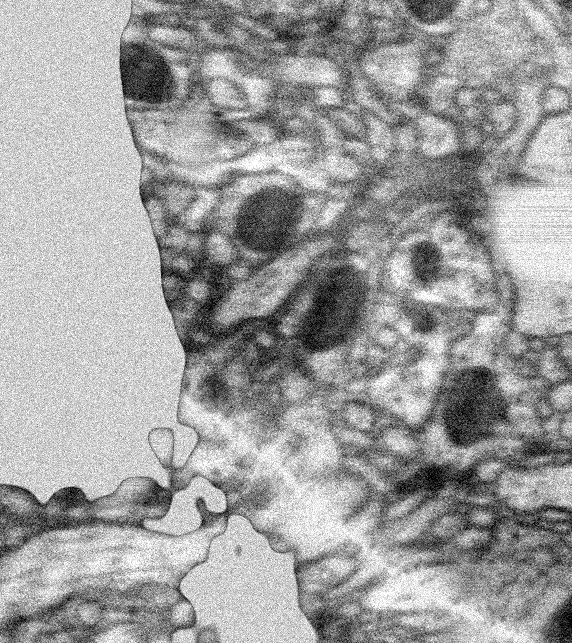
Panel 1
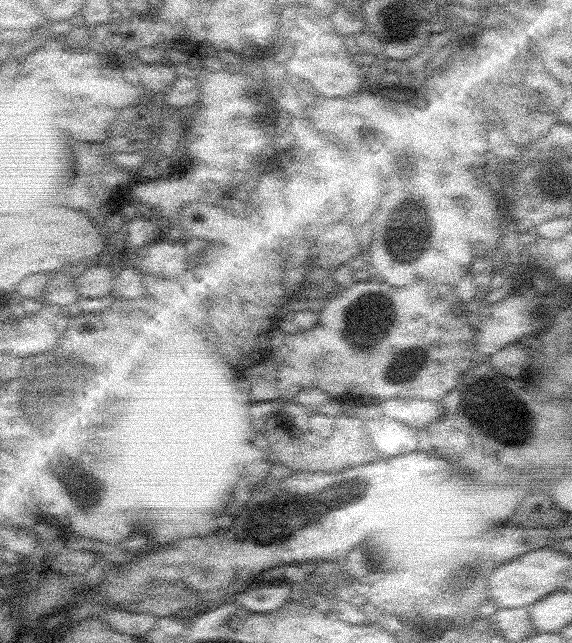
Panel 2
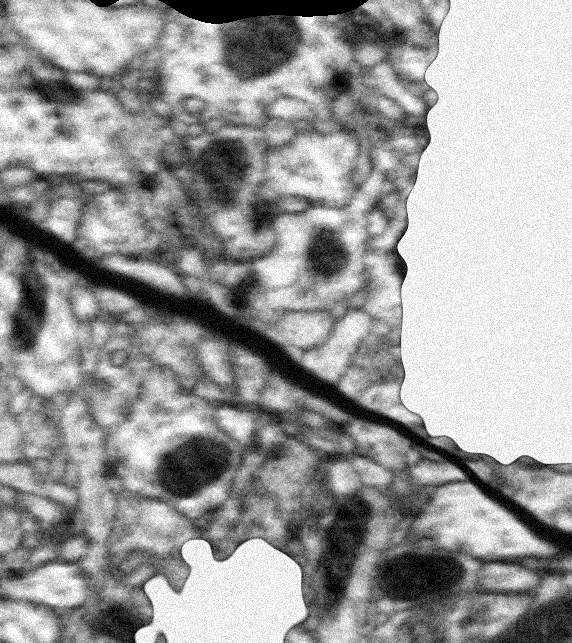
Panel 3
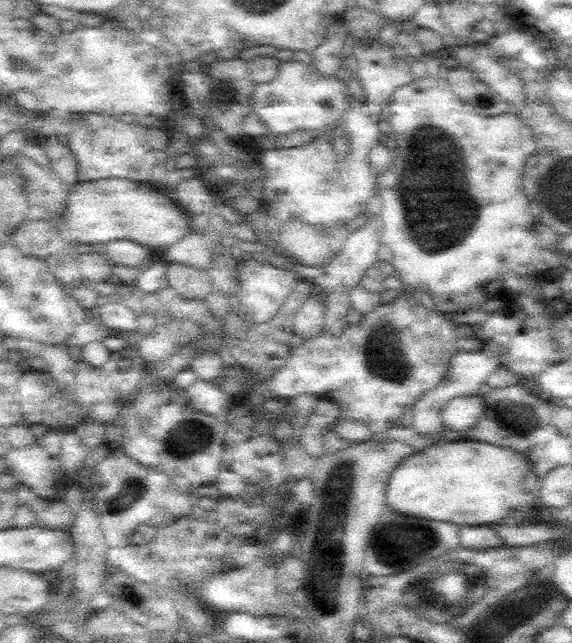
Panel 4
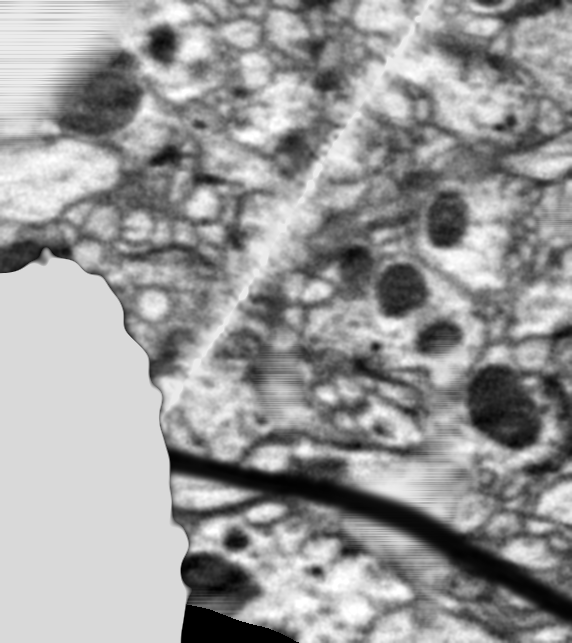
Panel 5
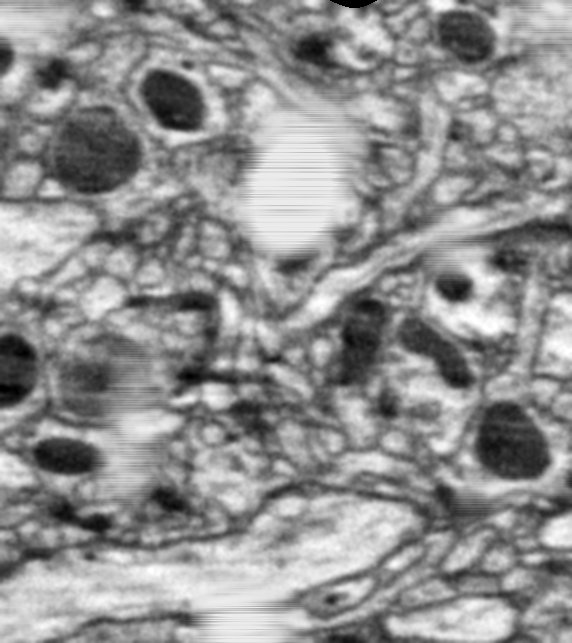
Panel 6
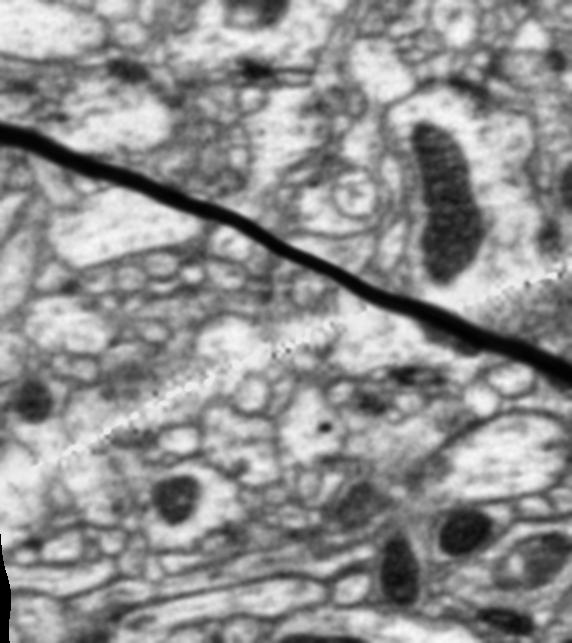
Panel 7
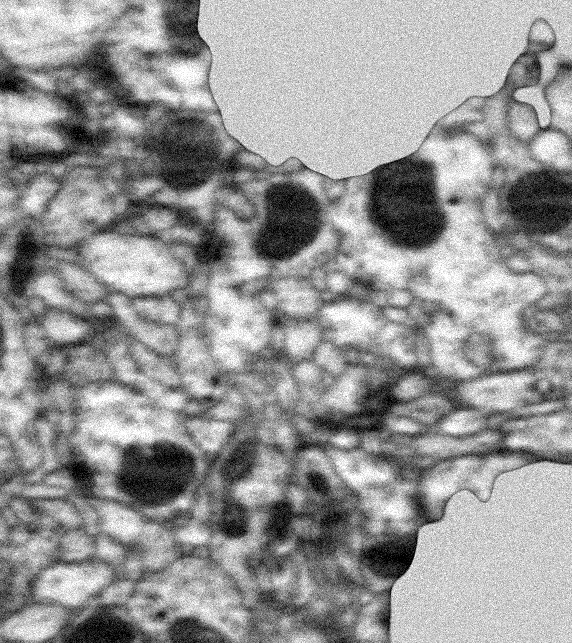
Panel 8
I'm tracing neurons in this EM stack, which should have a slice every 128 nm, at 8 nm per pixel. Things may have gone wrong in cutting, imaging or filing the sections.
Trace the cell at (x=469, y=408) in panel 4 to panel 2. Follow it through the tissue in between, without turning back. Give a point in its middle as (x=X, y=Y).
(x=418, y=413)

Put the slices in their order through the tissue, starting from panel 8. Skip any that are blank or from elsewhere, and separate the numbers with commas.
8, 3, 4, 7, 2, 5, 6, 1

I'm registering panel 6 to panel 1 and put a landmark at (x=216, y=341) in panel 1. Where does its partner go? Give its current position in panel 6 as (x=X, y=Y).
(x=244, y=374)

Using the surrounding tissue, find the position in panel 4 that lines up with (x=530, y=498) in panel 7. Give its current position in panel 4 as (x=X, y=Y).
(x=458, y=526)

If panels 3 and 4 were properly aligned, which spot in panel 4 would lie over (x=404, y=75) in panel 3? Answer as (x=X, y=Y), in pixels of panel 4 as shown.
(x=400, y=16)

